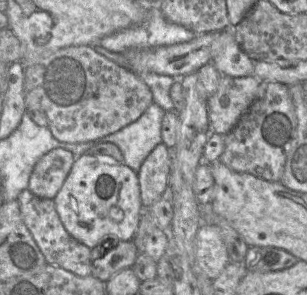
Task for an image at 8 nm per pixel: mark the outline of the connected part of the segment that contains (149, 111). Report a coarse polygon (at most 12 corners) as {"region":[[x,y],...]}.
{"region":[[152,102],[135,122],[94,141],[65,143],[79,157],[98,144],[120,149],[137,173],[162,143],[165,111]]}

